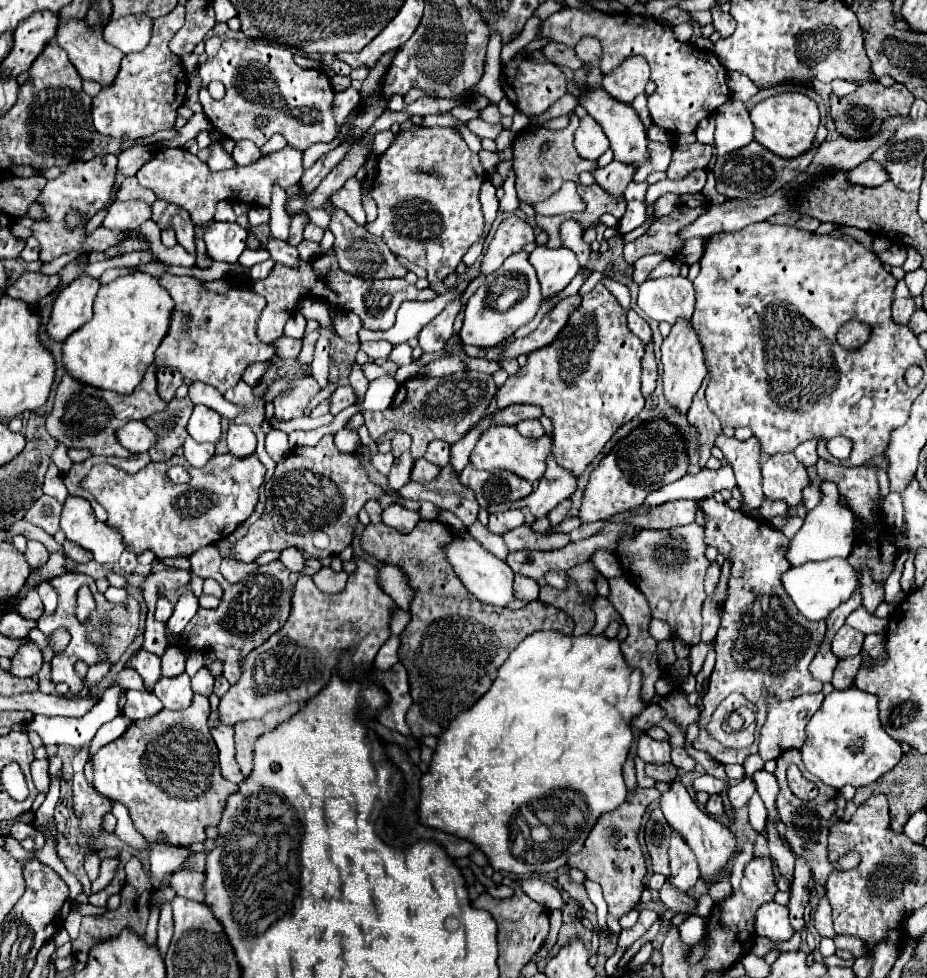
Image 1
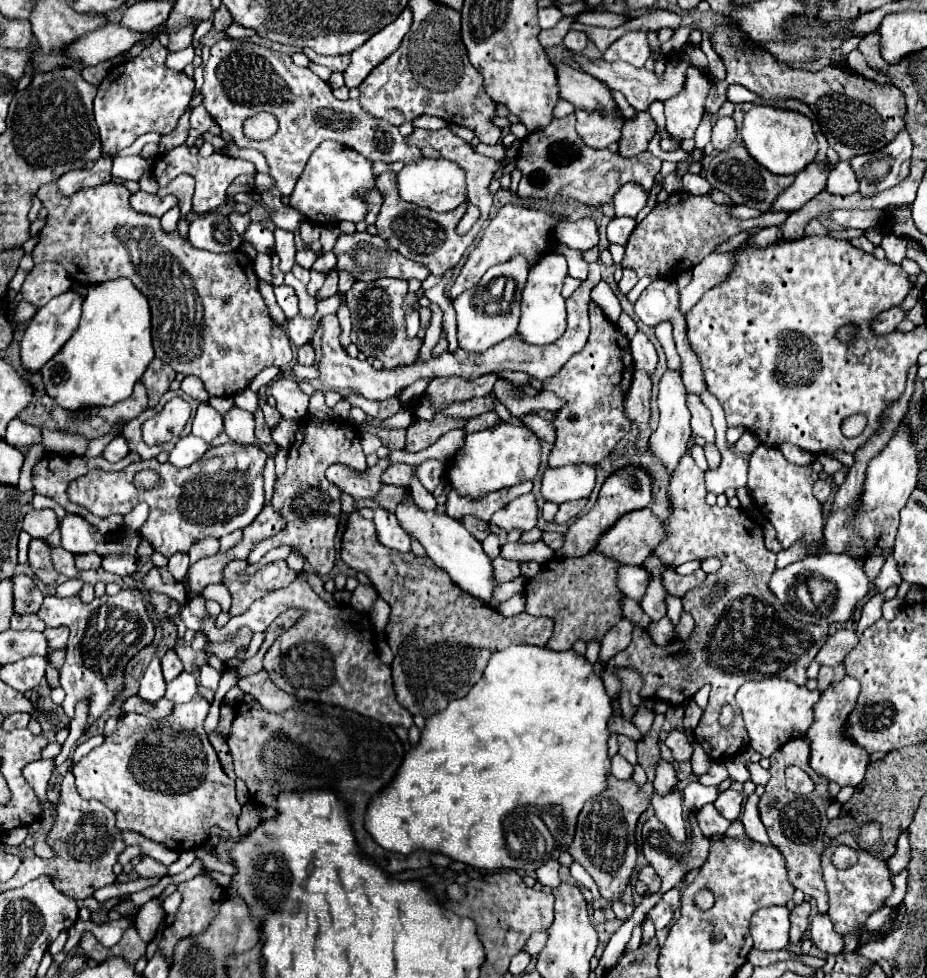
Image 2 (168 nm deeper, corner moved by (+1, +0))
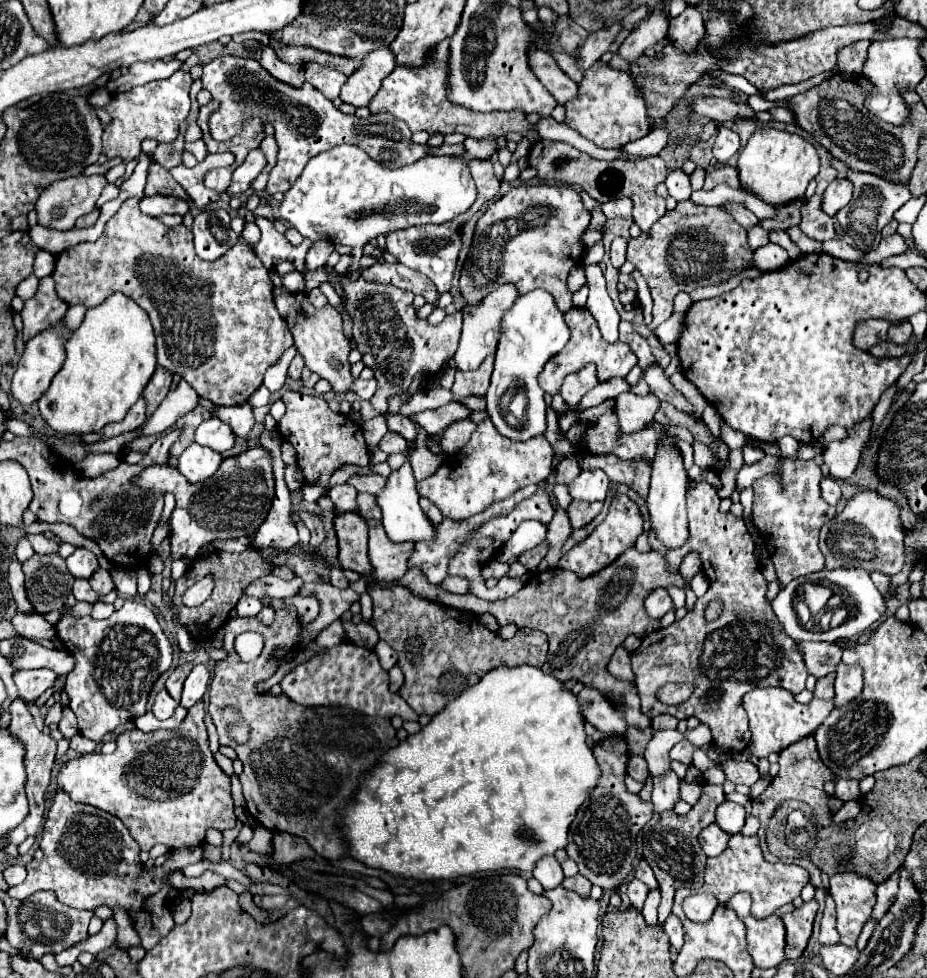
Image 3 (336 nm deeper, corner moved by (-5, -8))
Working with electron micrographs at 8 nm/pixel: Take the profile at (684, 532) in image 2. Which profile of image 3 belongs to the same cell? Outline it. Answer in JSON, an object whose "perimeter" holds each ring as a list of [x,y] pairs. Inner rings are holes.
{"perimeter":[[[698,482],[694,488],[690,488],[686,500],[690,540],[686,540],[682,548],[662,548],[658,538],[654,538],[654,532],[648,532],[648,542],[652,550],[666,556],[671,573],[679,571],[687,554],[696,552],[702,560],[702,570],[710,580],[710,588],[702,598],[698,598],[692,614],[686,614],[672,626],[660,628],[642,638],[640,648],[632,652],[636,690],[644,714],[656,716],[668,712],[678,720],[680,716],[696,716],[700,722],[710,726],[714,744],[718,748],[724,752],[742,752],[751,740],[748,716],[742,710],[742,696],[754,688],[766,686],[782,686],[792,694],[798,694],[804,690],[808,672],[802,660],[800,644],[782,632],[782,624],[778,624],[778,618],[774,616],[774,610],[766,598],[768,582],[762,574],[762,564],[754,556],[754,540],[744,528],[744,520],[732,514],[722,514],[718,510],[718,492],[706,482]],[[716,596],[722,598],[724,612],[718,620],[706,622],[704,606]],[[684,682],[694,686],[694,692],[686,702],[668,706],[658,700],[656,692],[660,684]]]}

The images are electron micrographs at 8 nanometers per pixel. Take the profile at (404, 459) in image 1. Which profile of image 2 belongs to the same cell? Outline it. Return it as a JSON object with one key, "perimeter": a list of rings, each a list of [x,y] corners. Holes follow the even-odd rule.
{"perimeter":[[[388,458],[378,460],[374,468],[366,468],[364,472],[356,472],[344,464],[334,464],[326,470],[326,478],[344,494],[350,494],[352,498],[372,498],[380,488],[380,474],[390,466]]]}

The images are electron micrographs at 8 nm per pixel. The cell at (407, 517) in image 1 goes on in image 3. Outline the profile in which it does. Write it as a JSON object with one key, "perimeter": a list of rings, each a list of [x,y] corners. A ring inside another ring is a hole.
{"perimeter":[[[380,524],[376,528],[370,528],[368,552],[370,564],[374,566],[374,576],[384,582],[394,582],[406,574],[410,552],[414,552],[414,544],[392,542]]]}

